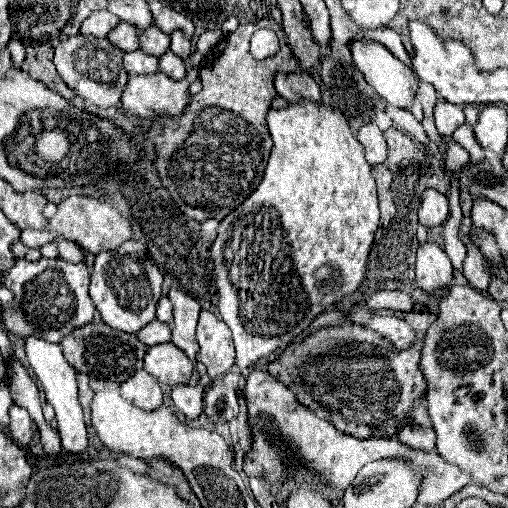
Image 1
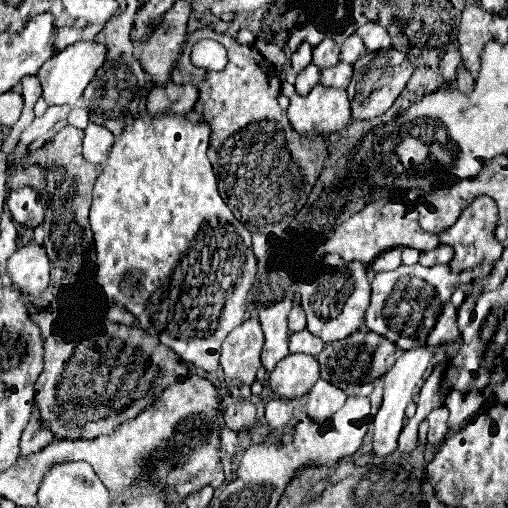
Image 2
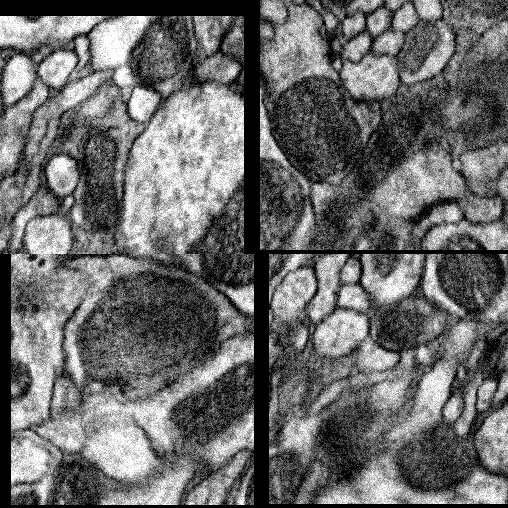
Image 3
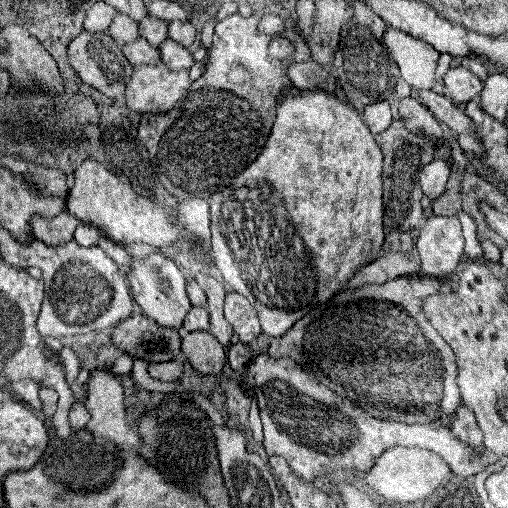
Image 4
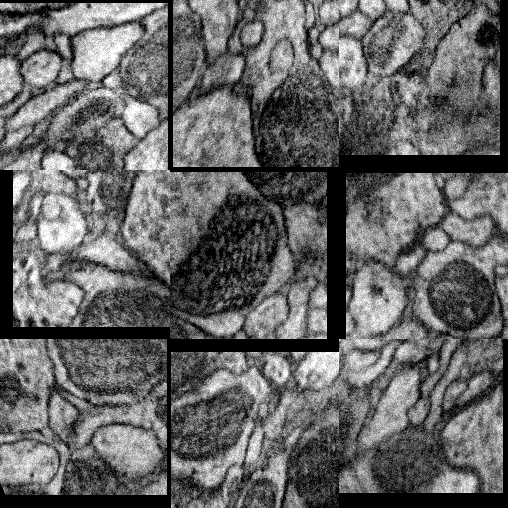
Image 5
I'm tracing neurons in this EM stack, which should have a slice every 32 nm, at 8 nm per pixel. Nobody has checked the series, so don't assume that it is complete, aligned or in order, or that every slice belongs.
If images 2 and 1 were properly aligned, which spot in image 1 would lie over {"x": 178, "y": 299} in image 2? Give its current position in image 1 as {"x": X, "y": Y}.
{"x": 279, "y": 295}

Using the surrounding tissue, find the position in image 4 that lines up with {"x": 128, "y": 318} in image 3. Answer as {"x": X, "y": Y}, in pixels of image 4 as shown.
{"x": 388, "y": 343}

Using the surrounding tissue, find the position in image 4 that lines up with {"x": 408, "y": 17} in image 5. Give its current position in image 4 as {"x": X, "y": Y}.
{"x": 85, "y": 37}

